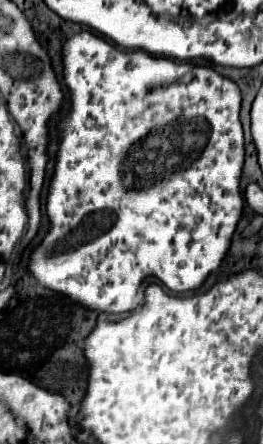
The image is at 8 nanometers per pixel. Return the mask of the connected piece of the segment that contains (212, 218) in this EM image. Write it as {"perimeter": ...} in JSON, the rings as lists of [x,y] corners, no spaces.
{"perimeter":[[[92,31],[74,33],[62,43],[62,67],[64,83],[70,89],[72,107],[70,113],[60,121],[60,145],[46,197],[46,215],[50,227],[28,257],[28,273],[38,285],[68,297],[72,303],[78,303],[84,309],[98,313],[128,313],[140,309],[142,295],[138,291],[148,279],[158,279],[172,293],[196,291],[206,281],[206,277],[220,267],[230,249],[236,225],[242,217],[244,197],[240,193],[240,179],[244,167],[244,135],[238,117],[242,101],[238,85],[232,79],[218,75],[212,67],[154,57],[144,51],[122,51]]]}

